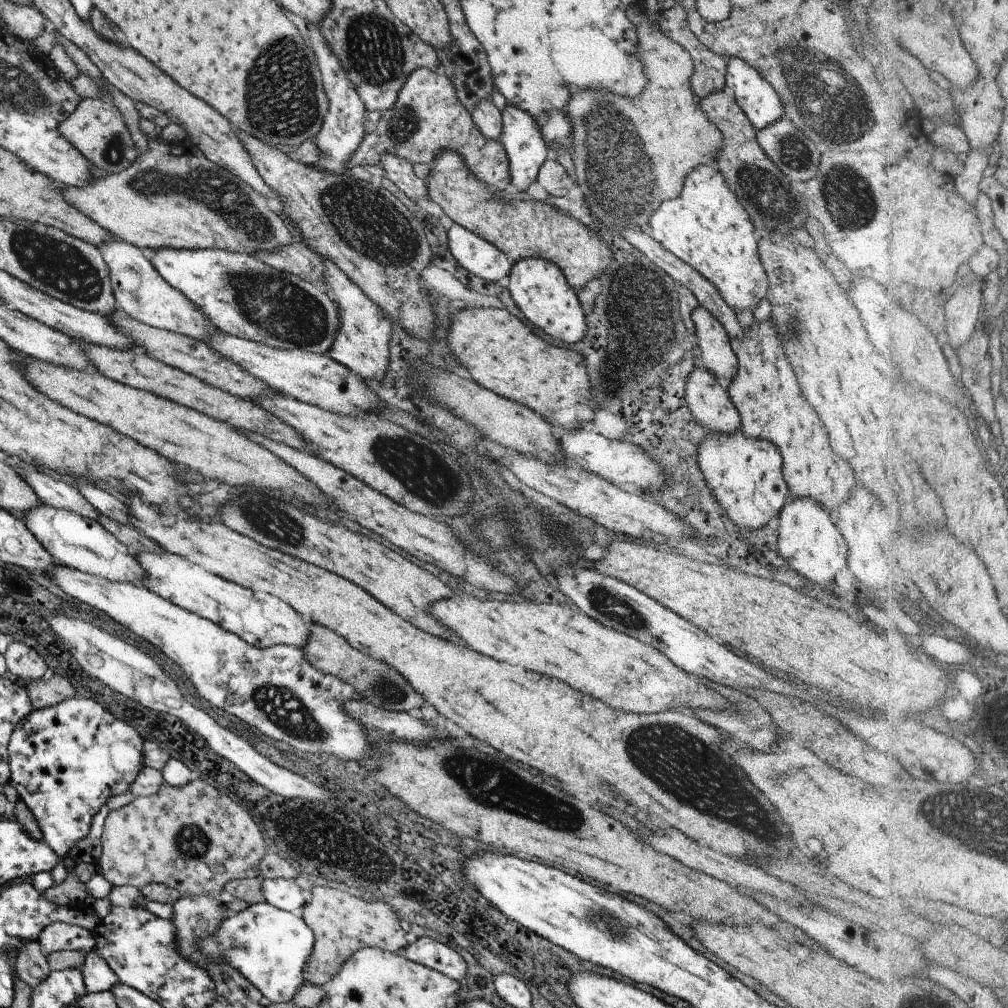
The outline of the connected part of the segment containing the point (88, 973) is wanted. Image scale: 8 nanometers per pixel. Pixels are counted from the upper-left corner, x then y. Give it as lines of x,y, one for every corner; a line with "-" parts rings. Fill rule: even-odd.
95,949
89,950
84,956
84,962
79,968
87,993
109,991
112,985
117,985
119,979
107,966
107,963

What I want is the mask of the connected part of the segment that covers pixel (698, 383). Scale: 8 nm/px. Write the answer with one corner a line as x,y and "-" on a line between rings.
695,367
687,375
685,381
685,402
691,410
691,416
695,423
707,427
709,432
729,434
740,428
740,416
733,406
727,391
723,390
715,378
707,369

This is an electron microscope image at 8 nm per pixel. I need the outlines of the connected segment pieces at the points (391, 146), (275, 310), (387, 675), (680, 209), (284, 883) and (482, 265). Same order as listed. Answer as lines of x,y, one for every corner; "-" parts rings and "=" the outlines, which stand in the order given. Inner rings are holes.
421,67
412,70
405,79
403,86
398,90
393,106
380,112
380,117
375,124
374,131
365,135
359,146
353,151
349,160
344,164
344,170
348,171
353,166
365,166
365,164
377,164
383,153
393,153
403,160
410,162
425,162
432,164
432,156
439,149
453,149
462,158
466,169
475,175
483,184
491,190
503,190
510,183
508,160
502,144
497,140
487,140
475,126
470,111
467,110
457,98
450,78
443,72
432,71
=
155,249
157,254
153,256
151,264
153,268
161,275
161,278
165,279
165,282
177,289
181,294
184,294
193,304
205,315
205,318
209,319
212,325
215,325
221,333
225,335
231,335
240,339
253,341
262,345
267,345
276,349
294,349
299,347
301,350
306,350
312,353
326,354
332,345
334,336
338,331
340,325
340,318
338,317
338,308
336,302
330,299
325,294
323,288
315,284
308,283
307,281
301,280
301,277
286,273
279,272
273,267
267,266
264,262
261,262
257,257
248,254
230,253
222,250
213,249
=
309,624
309,626
308,641
301,650
304,652
307,662
315,669
340,678
352,686
363,700
381,707
383,710
407,712
412,708
421,708
423,698
419,694
415,694
415,690
396,670
384,662
379,662
355,650
342,636
335,634
327,627
315,624
=
705,163
694,166
685,175
677,198
661,201
653,216
649,218
649,226
651,226
649,236
711,282
725,304
734,312
743,309
752,312
755,304
766,296
768,284
766,272
758,255
756,245
758,238
754,232
754,224
733,191
729,190
720,170
715,165
=
263,879
261,892
270,905
294,914
299,914
306,903
293,879
=
451,224
447,230
447,240
453,258
467,272
484,281
497,282
510,273
512,264
500,250
461,225

